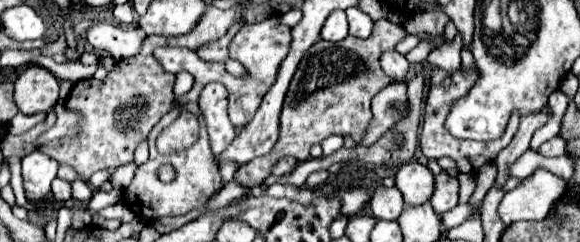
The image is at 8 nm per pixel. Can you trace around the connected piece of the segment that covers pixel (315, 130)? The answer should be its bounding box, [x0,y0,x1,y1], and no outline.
[234,19,408,187]

